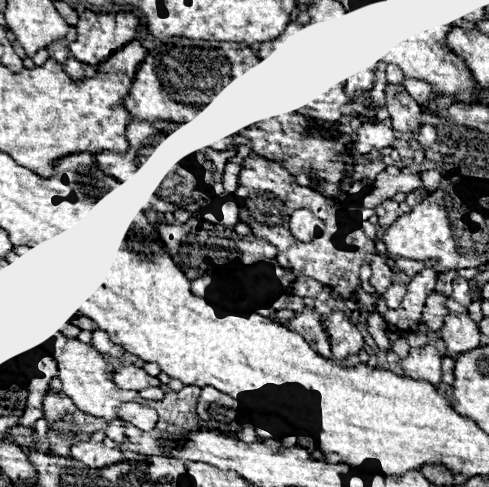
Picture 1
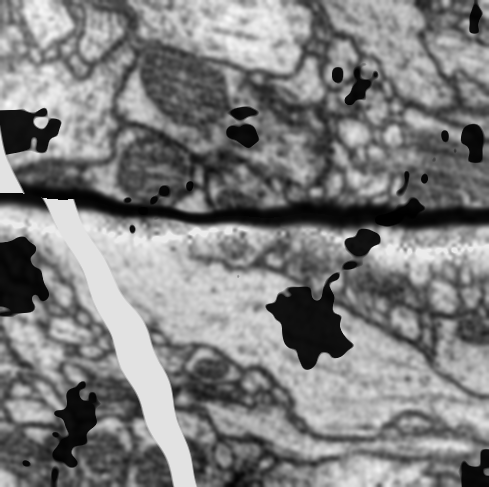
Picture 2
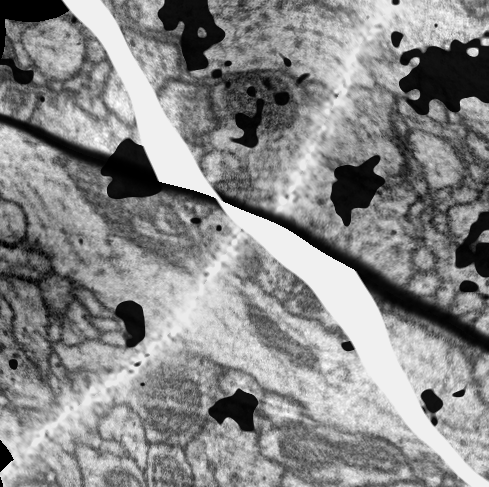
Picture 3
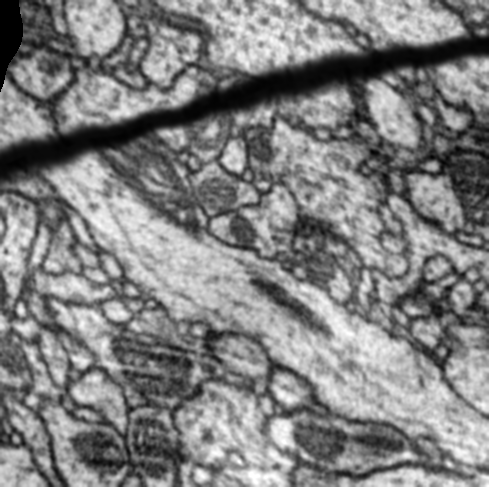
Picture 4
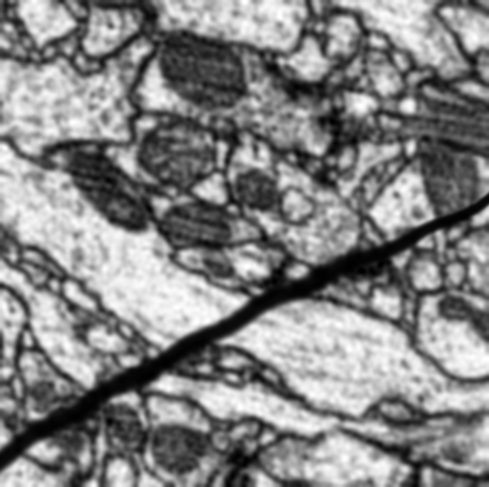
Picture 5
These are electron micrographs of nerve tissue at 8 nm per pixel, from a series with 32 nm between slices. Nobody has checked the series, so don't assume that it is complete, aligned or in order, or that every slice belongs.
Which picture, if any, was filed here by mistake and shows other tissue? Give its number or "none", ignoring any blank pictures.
none

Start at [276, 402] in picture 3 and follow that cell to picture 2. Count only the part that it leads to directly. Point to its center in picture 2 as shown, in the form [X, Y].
[249, 381]

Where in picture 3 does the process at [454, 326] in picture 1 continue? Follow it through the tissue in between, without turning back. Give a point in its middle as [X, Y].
[488, 326]

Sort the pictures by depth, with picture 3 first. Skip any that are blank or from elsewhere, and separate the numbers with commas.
3, 4, 2, 5, 1

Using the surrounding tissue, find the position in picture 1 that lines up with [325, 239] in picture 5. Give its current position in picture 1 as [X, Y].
[336, 256]

